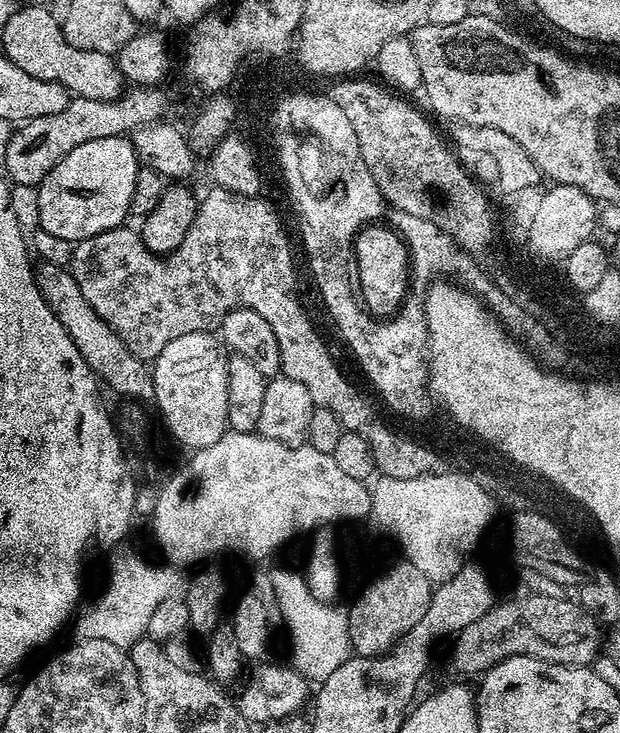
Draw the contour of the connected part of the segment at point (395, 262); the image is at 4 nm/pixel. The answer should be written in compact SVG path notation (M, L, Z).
M369 224L354 237L357 262L356 288L363 307L376 318L388 318L401 304L410 278L410 257L405 239L389 225Z

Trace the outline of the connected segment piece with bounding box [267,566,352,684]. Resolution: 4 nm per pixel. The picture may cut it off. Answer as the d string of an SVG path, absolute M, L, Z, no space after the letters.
M278 566L270 568L267 573L277 602L277 615L283 617L287 630L291 632L289 663L309 683L321 684L352 655L348 613L338 604L318 599L301 571L298 573Z

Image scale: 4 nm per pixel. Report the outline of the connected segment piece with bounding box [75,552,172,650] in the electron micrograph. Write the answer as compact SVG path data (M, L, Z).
M132 552L114 557L104 593L93 604L79 609L75 635L85 640L114 642L114 646L125 650L131 650L139 640L145 639L151 614L159 603L167 600L164 588L168 588L168 576L172 576L172 566L160 564L151 564L146 557L135 556Z

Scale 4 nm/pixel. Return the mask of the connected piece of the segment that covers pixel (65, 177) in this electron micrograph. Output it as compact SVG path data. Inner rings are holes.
M127 135L98 138L94 142L82 142L82 146L74 146L70 154L51 168L37 187L38 218L40 227L45 228L57 238L66 238L79 242L86 238L94 238L106 230L114 230L129 219L132 207L130 198L134 198L134 182L138 178L142 161L136 155L136 147Z

